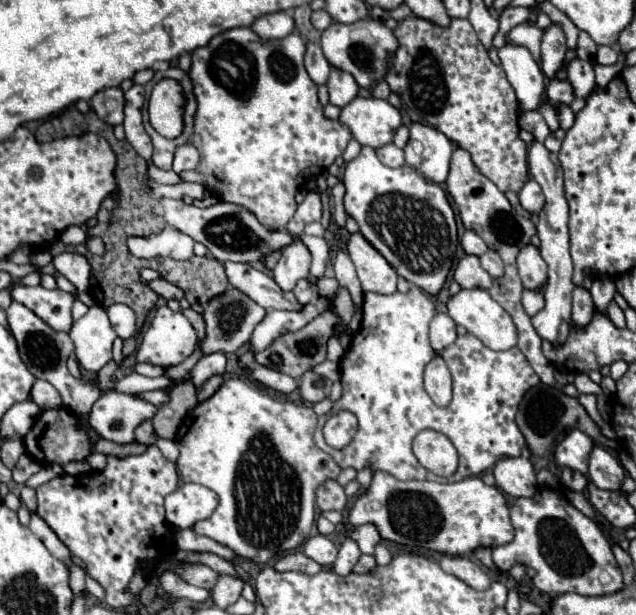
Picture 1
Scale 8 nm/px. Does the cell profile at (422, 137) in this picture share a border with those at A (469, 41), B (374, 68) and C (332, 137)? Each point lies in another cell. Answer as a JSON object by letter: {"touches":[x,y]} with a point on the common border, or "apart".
{"A":{"touches":[436,129]},"B":"apart","C":"apart"}

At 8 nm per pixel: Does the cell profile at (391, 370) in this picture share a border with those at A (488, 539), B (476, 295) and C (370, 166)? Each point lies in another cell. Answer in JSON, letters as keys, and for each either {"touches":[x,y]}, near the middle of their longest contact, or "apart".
{"A":{"touches":[407,479]},"B":{"touches":[487,345]},"C":{"touches":[422,289]}}

